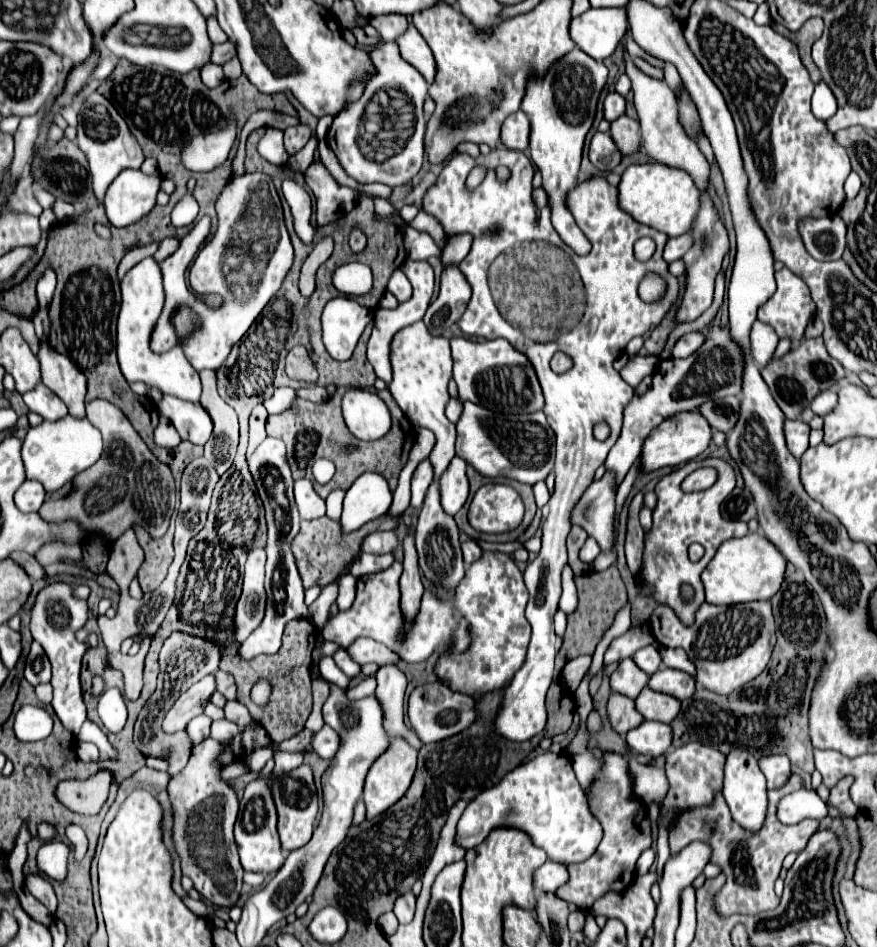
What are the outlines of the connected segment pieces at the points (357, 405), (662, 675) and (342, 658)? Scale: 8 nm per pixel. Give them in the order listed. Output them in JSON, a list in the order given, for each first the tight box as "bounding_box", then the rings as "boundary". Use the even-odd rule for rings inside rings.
[{"bounding_box":[343,388,391,440],"boundary":[[[351,388],[343,396],[343,420],[359,440],[379,440],[391,428],[387,404],[365,388]]]},{"bounding_box":[647,666,695,700],"boundary":[[[665,666],[649,678],[647,686],[651,690],[671,694],[677,700],[691,698],[691,694],[695,694],[695,680],[689,674],[683,674],[681,670],[673,670],[673,668],[665,668]]]},{"bounding_box":[333,650,361,678],"boundary":[[[337,650],[335,654],[333,654],[333,660],[335,660],[335,664],[349,676],[349,678],[353,678],[361,668],[359,668],[359,664],[355,664],[351,658],[349,658],[349,654],[345,652],[345,650]]]}]

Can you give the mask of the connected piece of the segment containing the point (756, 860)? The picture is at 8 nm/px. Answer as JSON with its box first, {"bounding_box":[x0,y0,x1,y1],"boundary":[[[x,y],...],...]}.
{"bounding_box":[669,774,819,916],"boundary":[[[793,774],[791,780],[783,788],[769,790],[769,812],[765,818],[765,826],[759,834],[745,832],[739,824],[733,822],[729,808],[721,794],[715,796],[715,802],[711,806],[687,810],[685,814],[681,814],[677,824],[671,828],[671,832],[669,832],[671,852],[679,852],[683,846],[687,846],[693,840],[703,840],[703,842],[711,844],[711,848],[713,848],[711,862],[719,864],[723,868],[723,874],[727,876],[725,886],[721,888],[721,892],[715,898],[715,904],[717,904],[717,910],[721,916],[729,916],[733,912],[761,914],[767,910],[775,910],[775,906],[779,906],[779,896],[775,894],[773,884],[779,876],[783,858],[789,852],[801,852],[805,848],[805,842],[809,840],[809,836],[819,828],[819,821],[814,819],[805,819],[795,826],[787,826],[787,824],[779,822],[779,818],[777,818],[779,800],[799,788],[801,788],[801,778],[797,774]]]}

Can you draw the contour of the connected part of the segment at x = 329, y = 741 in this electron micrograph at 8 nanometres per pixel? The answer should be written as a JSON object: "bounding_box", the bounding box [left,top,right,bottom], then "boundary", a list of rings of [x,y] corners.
{"bounding_box":[311,726,339,760],"boundary":[[[323,726],[323,728],[315,734],[311,746],[313,746],[313,752],[315,752],[319,758],[331,760],[331,758],[335,756],[337,748],[339,748],[339,736],[337,736],[337,732],[335,732],[333,728]]]}

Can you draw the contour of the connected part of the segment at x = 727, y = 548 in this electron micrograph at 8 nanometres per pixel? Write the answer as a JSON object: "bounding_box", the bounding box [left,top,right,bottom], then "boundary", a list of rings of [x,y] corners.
{"bounding_box":[703,532,787,604],"boundary":[[[749,532],[743,538],[733,538],[719,546],[711,564],[703,570],[705,596],[709,604],[741,604],[751,600],[771,600],[785,578],[787,560],[783,554],[761,534]]]}

